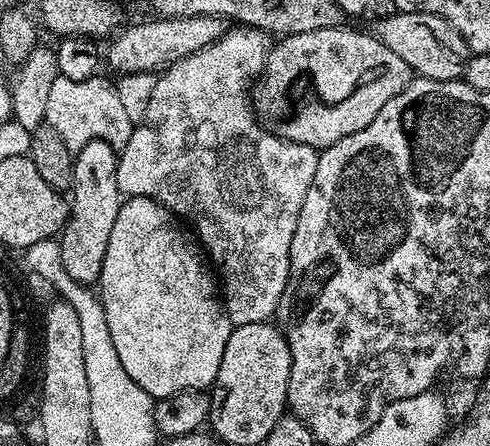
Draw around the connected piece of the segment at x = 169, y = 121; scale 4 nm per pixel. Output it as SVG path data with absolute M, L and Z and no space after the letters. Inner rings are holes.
M235 29L232 32L227 31L215 44L208 45L204 50L196 50L192 54L188 54L188 58L170 65L157 77L146 119L135 127L126 148L120 152L118 185L123 197L152 196L158 203L170 209L175 216L192 225L209 263L216 269L216 276L220 281L220 292L224 297L224 307L230 323L237 326L240 324L261 324L269 321L278 311L280 294L284 294L284 286L288 282L292 234L296 234L296 218L300 218L300 206L304 206L304 194L308 194L308 190L312 186L312 178L316 174L318 152L312 146L304 146L291 140L282 140L279 136L273 136L258 123L252 109L251 99L248 97L248 89L255 76L265 67L268 36L267 33L259 32L257 29Z

